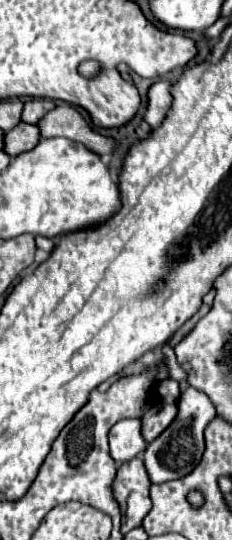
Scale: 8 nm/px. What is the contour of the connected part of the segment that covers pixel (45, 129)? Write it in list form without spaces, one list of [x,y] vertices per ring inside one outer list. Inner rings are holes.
[[[66,103],[56,105],[50,113],[46,113],[38,121],[38,129],[42,137],[66,137],[70,141],[82,143],[86,149],[98,155],[108,155],[114,151],[114,141],[92,131],[88,121]]]

